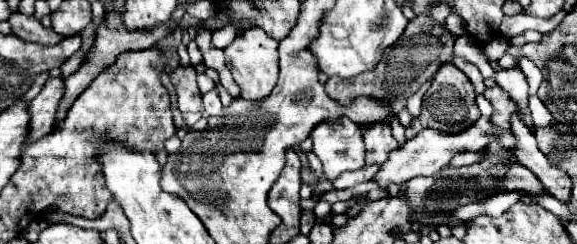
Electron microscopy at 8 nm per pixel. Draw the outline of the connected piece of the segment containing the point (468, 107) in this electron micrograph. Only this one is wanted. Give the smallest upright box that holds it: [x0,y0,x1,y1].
[405,63,481,139]

